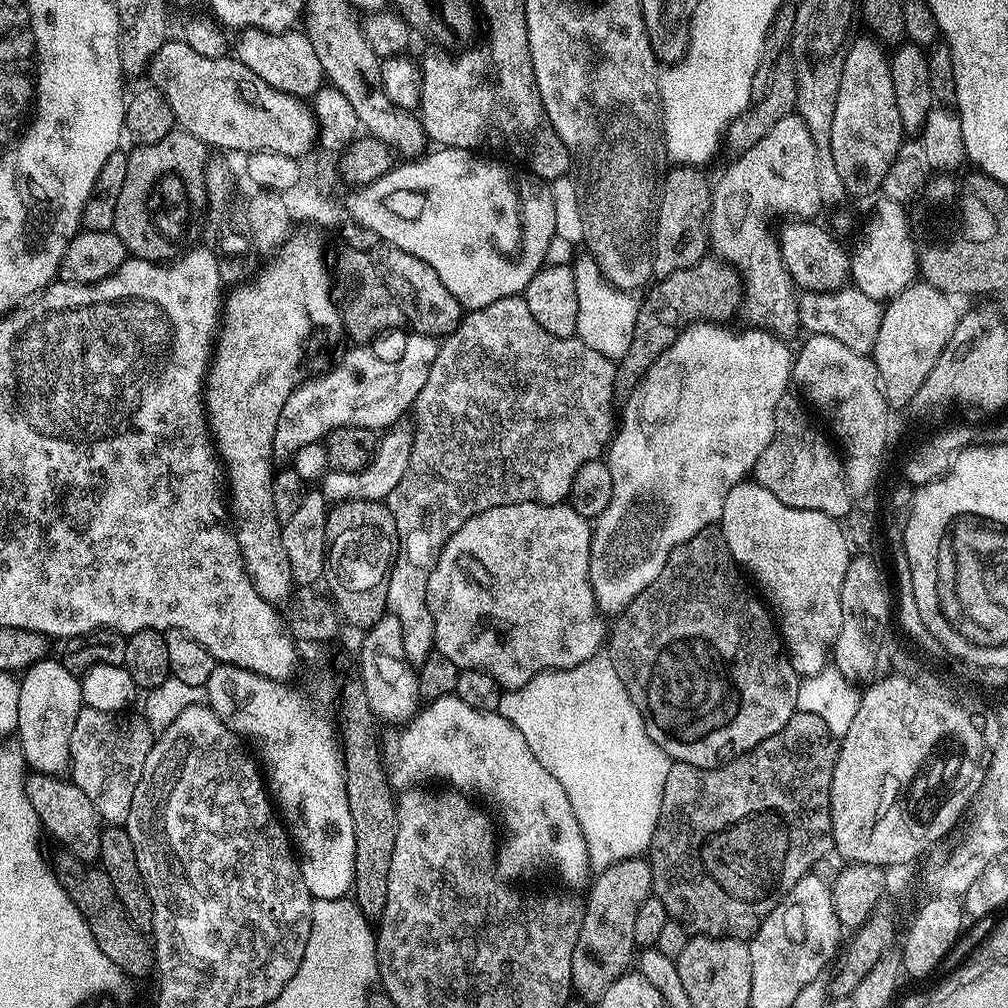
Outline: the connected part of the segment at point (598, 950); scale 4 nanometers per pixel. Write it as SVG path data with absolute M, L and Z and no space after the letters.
M635 856L614 862L614 866L609 868L601 868L595 876L588 901L582 904L578 942L574 942L572 987L584 996L599 998L619 976L633 967L638 952L634 922L638 918L638 906L653 895L652 866L647 859Z

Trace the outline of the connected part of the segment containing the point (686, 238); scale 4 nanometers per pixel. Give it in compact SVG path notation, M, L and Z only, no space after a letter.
M672 166L663 173L658 211L652 230L652 275L669 276L703 260L710 248L708 215L712 212L713 185L696 166Z

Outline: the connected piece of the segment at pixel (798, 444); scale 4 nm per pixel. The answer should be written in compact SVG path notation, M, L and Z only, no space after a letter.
M795 391L784 392L782 398L778 398L778 406L774 410L774 434L770 446L766 446L766 450L762 450L756 463L755 483L770 490L770 494L774 494L774 498L778 498L778 502L786 502L786 506L794 506L798 510L818 510L827 516L844 518L854 503L853 489L849 488L848 477L844 475L844 461L841 453L834 447L833 441L827 435L824 437L812 425L807 410L809 411L805 401Z

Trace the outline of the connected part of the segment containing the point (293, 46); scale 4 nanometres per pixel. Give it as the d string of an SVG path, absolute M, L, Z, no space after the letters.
M244 30L239 33L240 52L238 59L262 82L278 92L284 92L287 96L295 98L315 97L321 91L326 77L322 70L322 62L318 62L318 54L314 54L314 46L310 38L303 31L289 30L286 32L257 32L255 30Z

